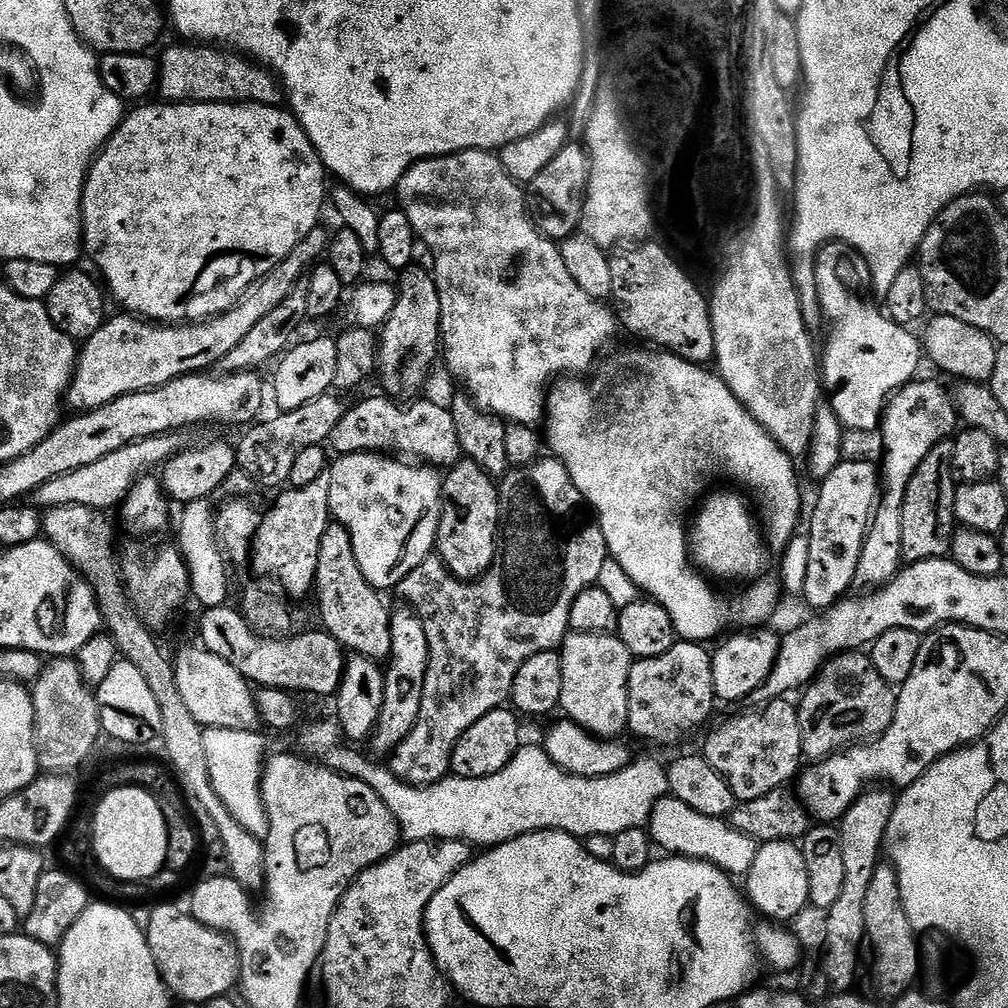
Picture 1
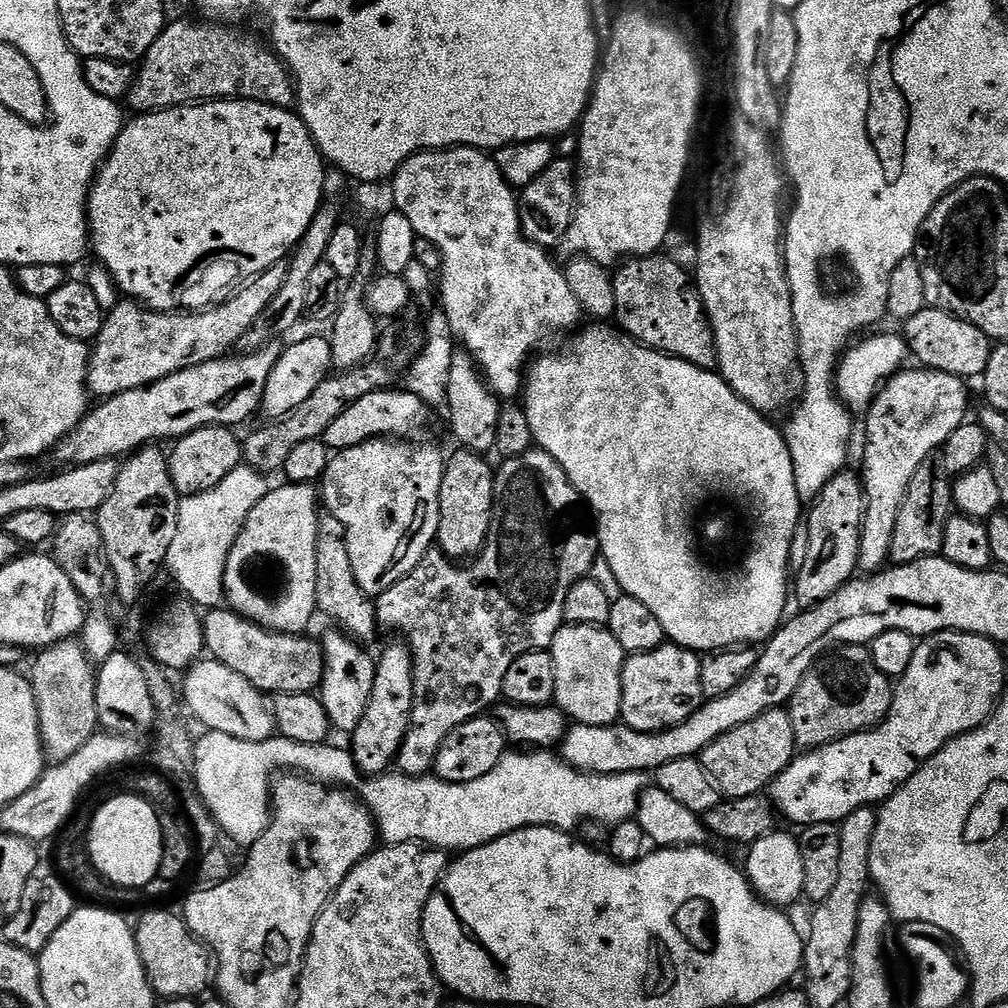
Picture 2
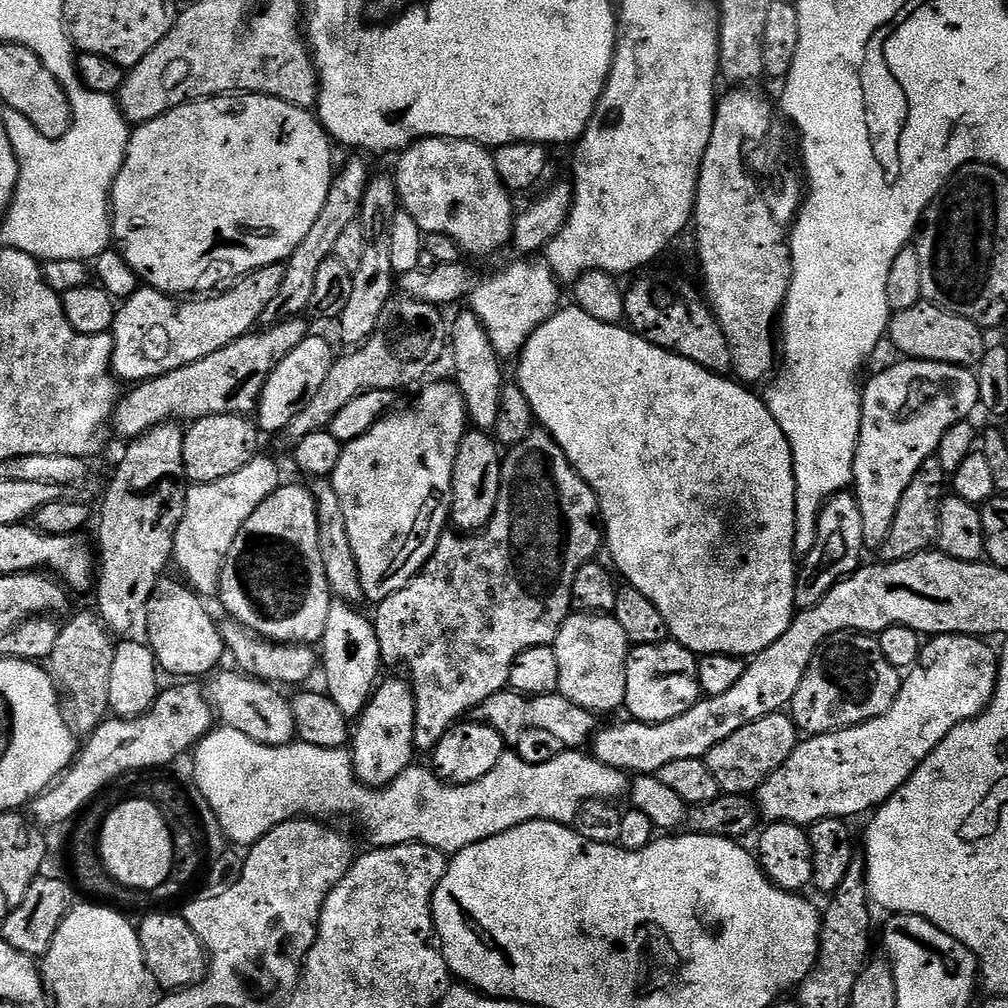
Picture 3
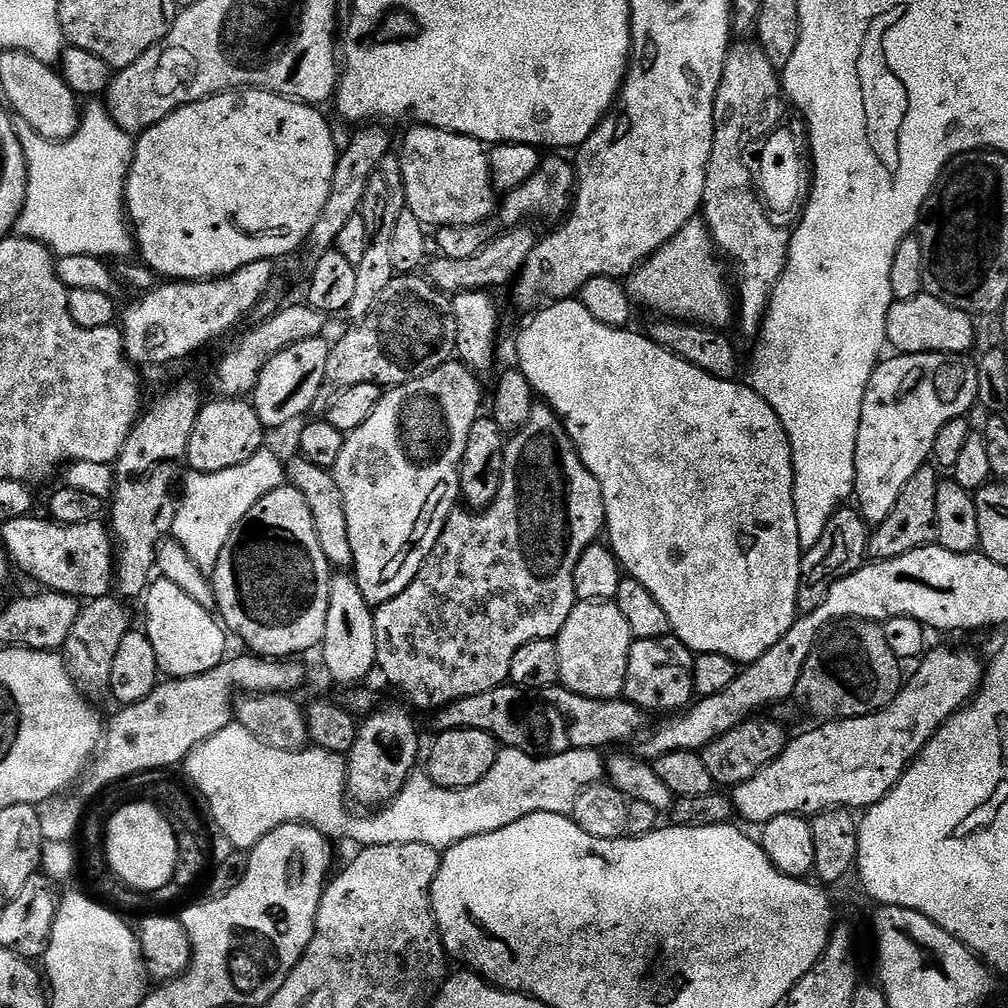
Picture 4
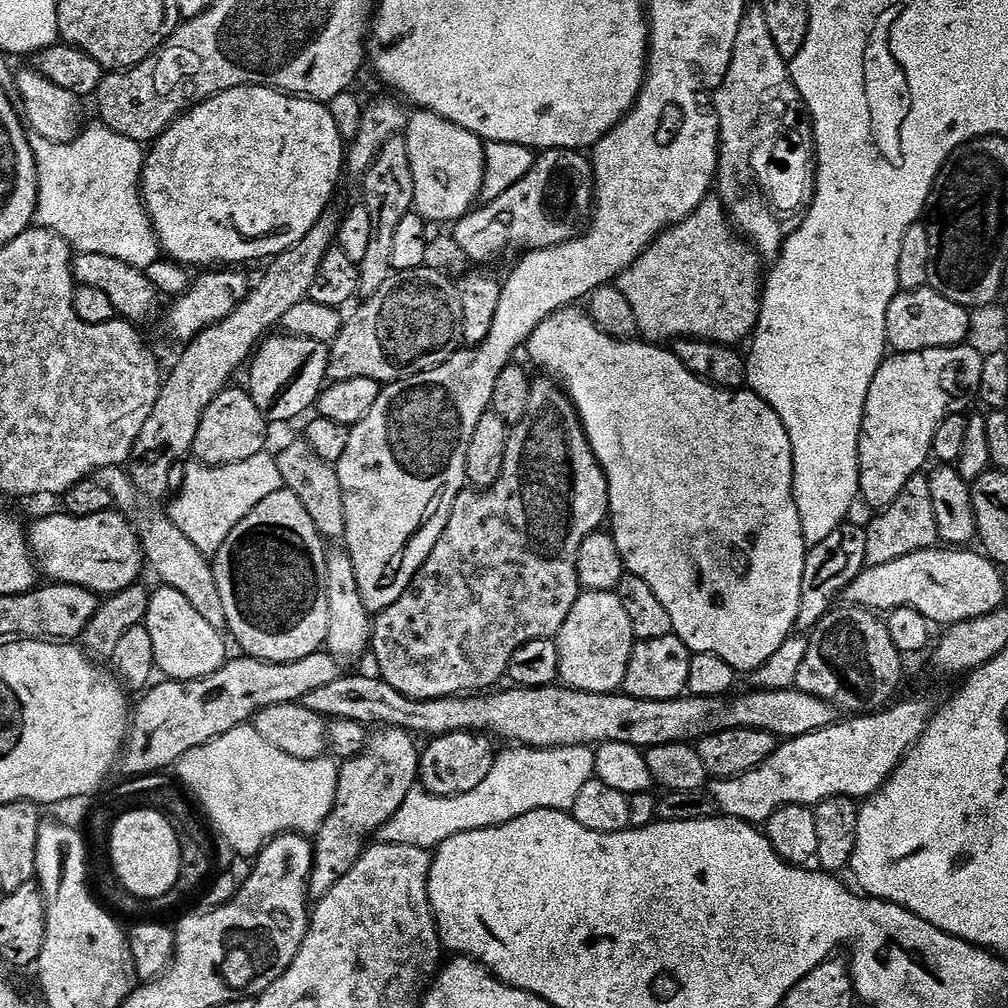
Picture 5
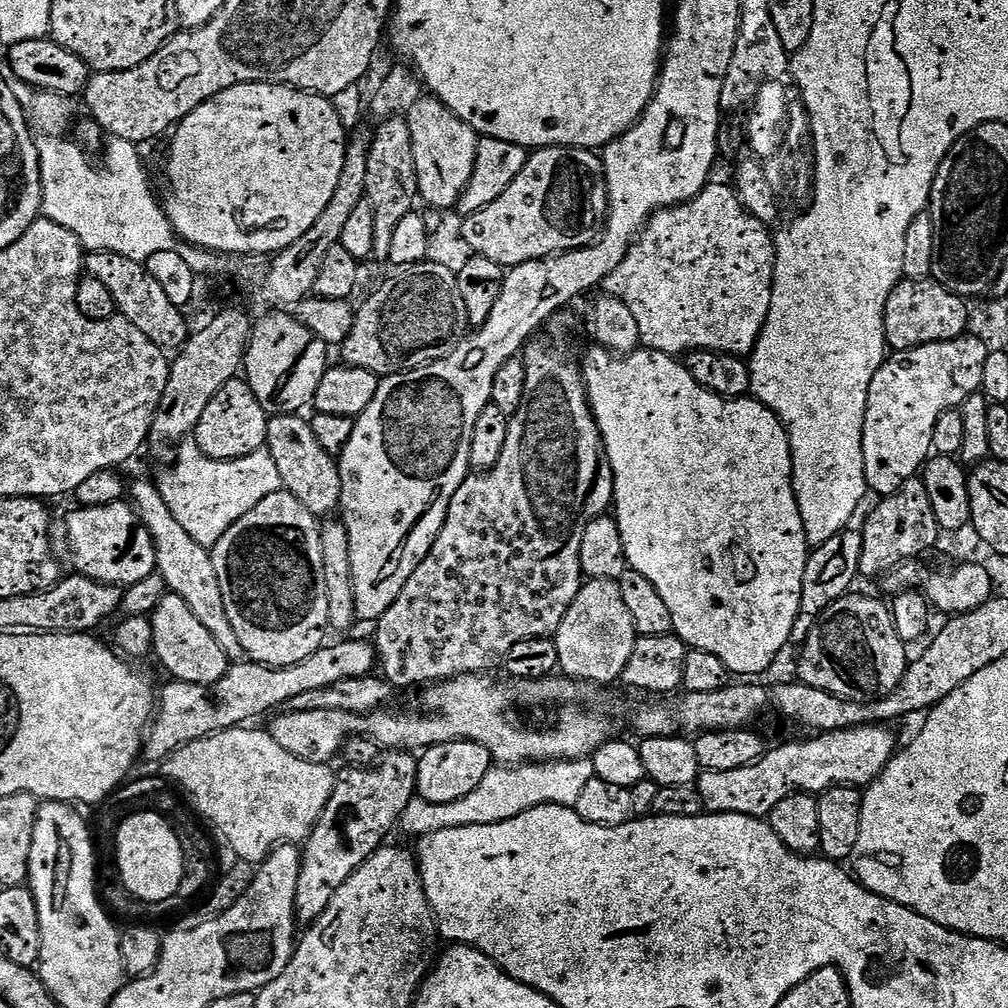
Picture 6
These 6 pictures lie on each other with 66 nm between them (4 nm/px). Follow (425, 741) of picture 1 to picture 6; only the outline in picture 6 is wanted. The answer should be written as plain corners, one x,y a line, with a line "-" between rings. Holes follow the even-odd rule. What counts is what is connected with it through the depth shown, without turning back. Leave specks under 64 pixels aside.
564,310
557,312
548,321
546,331
533,336
522,349
522,359
526,366
526,394
522,394
522,406
518,406
518,410
508,421
506,446
502,450
502,458
498,458
498,462
488,472
469,474
462,482
462,486
458,486
434,546
426,554
424,561
416,567
414,574
406,578
406,586
402,586
402,594
394,598
390,610
386,610
386,614
382,614
380,619
375,621
374,647
378,655
378,668
383,679
387,680
393,689
416,687
419,689
421,686
439,684
441,680
453,680
456,676
495,673
497,671
495,668
499,669
503,665
506,654
510,654
510,646
530,638
555,637
558,626
562,626
566,610
570,610
570,602
574,602
578,594
582,583
580,571
582,534
586,534
586,526
592,519
605,515
613,507
614,478
596,419
593,418
592,408
588,405
588,387
584,385
581,361
577,357
576,360
572,357
572,348
568,345
568,335
572,332
572,320
568,314

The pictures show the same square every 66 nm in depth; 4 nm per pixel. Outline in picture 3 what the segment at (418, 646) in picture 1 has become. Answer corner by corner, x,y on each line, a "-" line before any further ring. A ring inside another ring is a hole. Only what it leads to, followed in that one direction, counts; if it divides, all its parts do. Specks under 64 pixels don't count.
407,679
384,680
377,683
368,705
360,713
350,736
352,765
356,776
366,788
384,788
405,770
413,767
416,695

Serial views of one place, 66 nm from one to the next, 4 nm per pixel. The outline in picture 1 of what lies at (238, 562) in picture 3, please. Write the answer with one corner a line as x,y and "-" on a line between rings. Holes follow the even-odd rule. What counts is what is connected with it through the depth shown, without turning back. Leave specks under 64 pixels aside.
324,473
307,486
291,487
284,491
278,494
281,495
274,506
261,517
252,542
250,568
260,576
270,576
278,580
285,589
282,590
291,599
302,598
307,593
309,595
315,587
318,546
321,545
322,534
332,520
328,475

